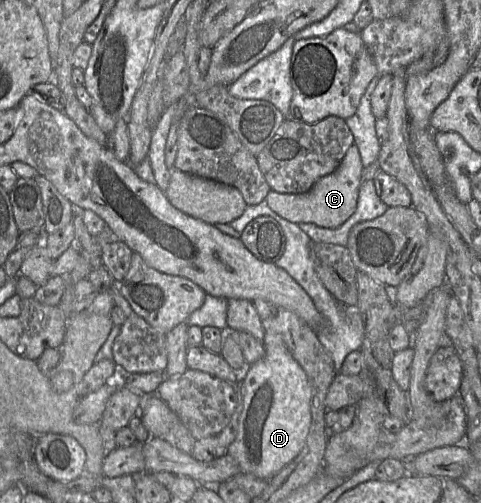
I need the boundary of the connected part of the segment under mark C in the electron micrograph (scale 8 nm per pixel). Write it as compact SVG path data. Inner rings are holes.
M352 145L338 168L321 178L308 192L287 194L271 190L265 200L272 211L292 223L313 223L324 228L337 228L356 210L363 169L359 150Z

